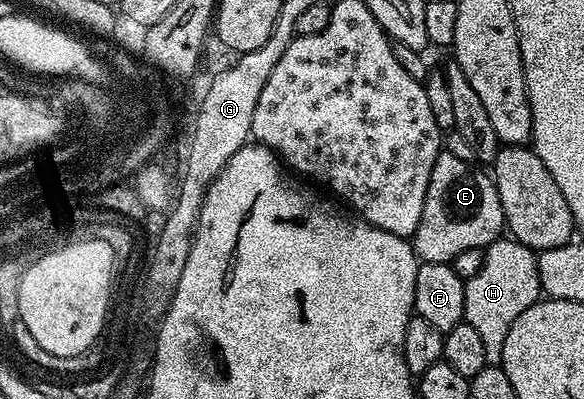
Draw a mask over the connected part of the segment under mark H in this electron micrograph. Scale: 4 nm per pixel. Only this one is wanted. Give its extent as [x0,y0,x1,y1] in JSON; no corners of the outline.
[464,237,542,366]

